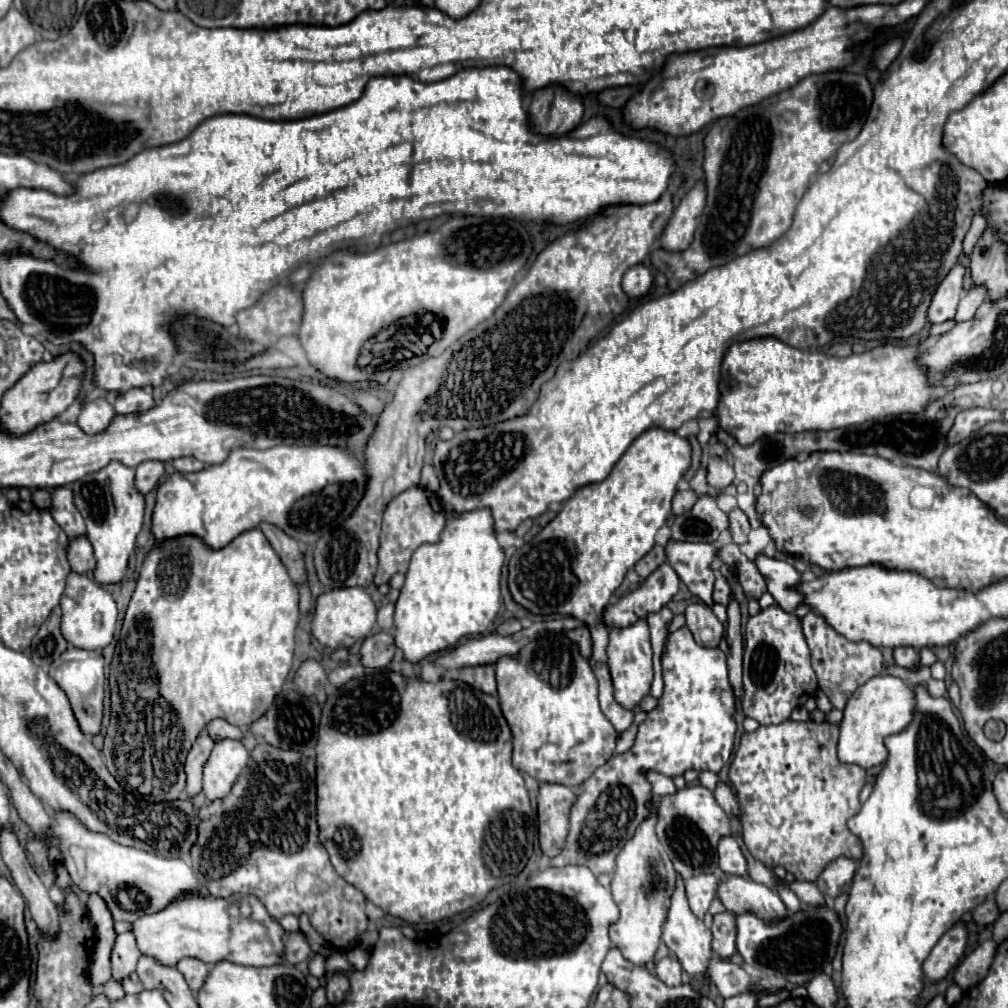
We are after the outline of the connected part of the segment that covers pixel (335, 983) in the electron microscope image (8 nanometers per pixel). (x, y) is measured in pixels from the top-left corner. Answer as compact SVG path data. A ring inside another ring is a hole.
M334 973L332 979L326 983L326 997L328 997L328 1003L330 1003L330 1005L342 1003L344 997L348 995L348 991L350 991L348 979L346 979L346 975L342 975L342 973Z

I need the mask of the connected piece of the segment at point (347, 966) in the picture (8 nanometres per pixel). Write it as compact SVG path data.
M335 953L326 960L326 970L329 972L346 972L352 968L346 953Z

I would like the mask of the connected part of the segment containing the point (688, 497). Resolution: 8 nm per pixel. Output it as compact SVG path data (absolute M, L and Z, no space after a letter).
M688 489L688 491L678 491L678 493L674 495L674 499L672 499L672 513L674 513L674 515L680 515L680 513L692 509L692 505L696 503L696 499L698 499L698 495L696 495L692 489Z

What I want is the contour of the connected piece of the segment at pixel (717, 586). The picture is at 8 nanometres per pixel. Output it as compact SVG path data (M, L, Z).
M718 575L714 583L714 603L728 605L730 599L732 599L732 587L724 575Z

